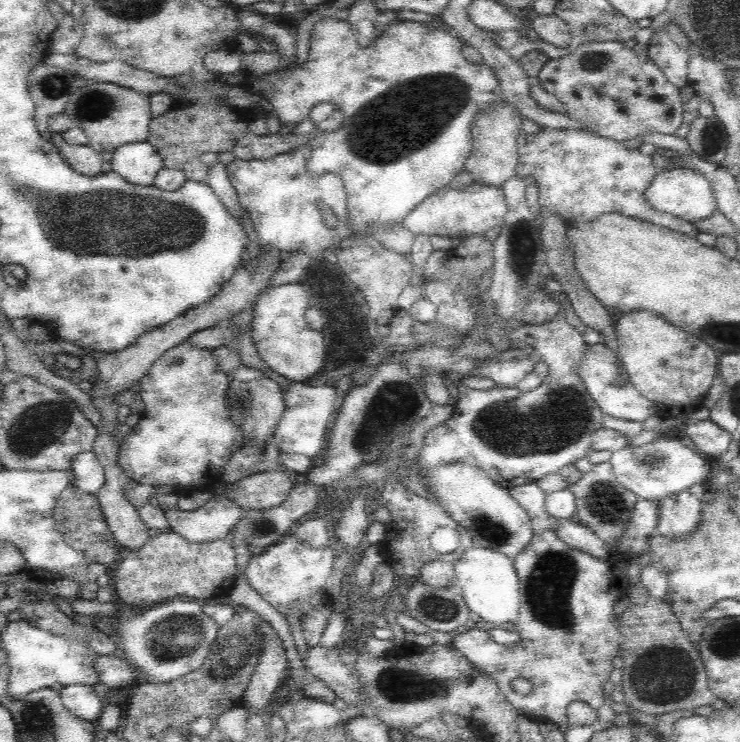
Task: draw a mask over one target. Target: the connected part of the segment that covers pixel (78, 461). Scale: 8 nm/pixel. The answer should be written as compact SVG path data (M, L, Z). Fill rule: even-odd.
M82 452L72 460L72 470L74 470L74 486L80 488L86 494L96 496L104 484L106 484L106 472L104 466L100 464L96 452Z

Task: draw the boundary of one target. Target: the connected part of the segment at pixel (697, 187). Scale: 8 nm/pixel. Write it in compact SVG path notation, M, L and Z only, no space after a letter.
M672 168L672 170L658 172L658 176L654 178L652 186L646 192L646 200L652 204L652 208L670 212L676 218L682 218L688 222L698 222L698 220L704 220L704 218L712 216L714 212L718 212L716 196L712 192L710 182L706 180L706 176L702 172L692 170L692 168Z

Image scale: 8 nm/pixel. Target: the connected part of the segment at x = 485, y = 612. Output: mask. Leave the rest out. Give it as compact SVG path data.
M474 546L462 556L460 562L456 562L456 576L464 592L464 602L472 612L480 614L486 622L492 622L494 628L502 628L506 622L516 624L520 610L520 582L514 560L508 560L502 552Z

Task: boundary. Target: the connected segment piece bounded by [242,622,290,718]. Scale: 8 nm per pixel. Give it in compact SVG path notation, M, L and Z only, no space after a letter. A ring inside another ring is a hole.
M262 622L260 632L264 634L264 648L252 674L252 680L242 694L242 706L248 708L254 718L268 716L272 694L280 684L288 682L290 676L286 648L276 630L268 622Z

